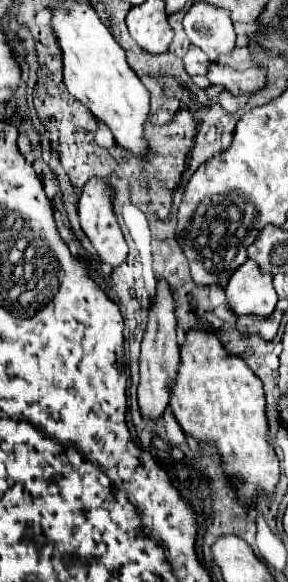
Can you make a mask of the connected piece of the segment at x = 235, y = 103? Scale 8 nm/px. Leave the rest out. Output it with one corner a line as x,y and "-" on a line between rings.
224,90
224,92
220,94
218,102
222,104
222,108
224,108
226,112
240,112
240,110
246,106
246,102
248,102
248,94
244,94
244,96
234,96
234,94
228,94
228,90

